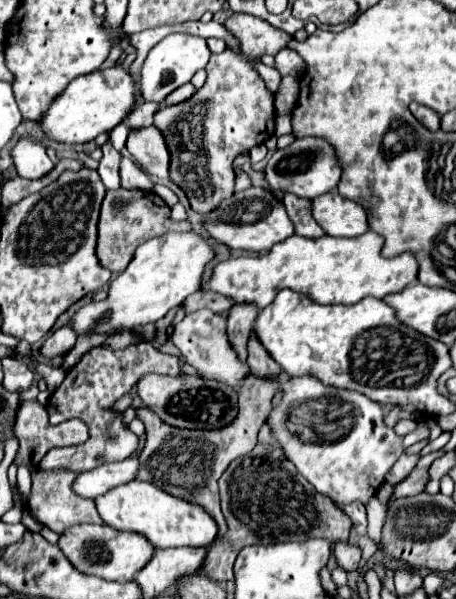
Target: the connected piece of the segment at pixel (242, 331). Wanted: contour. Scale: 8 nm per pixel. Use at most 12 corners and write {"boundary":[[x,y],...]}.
{"boundary":[[234,304],[228,314],[228,338],[246,360],[246,342],[256,304]]}

